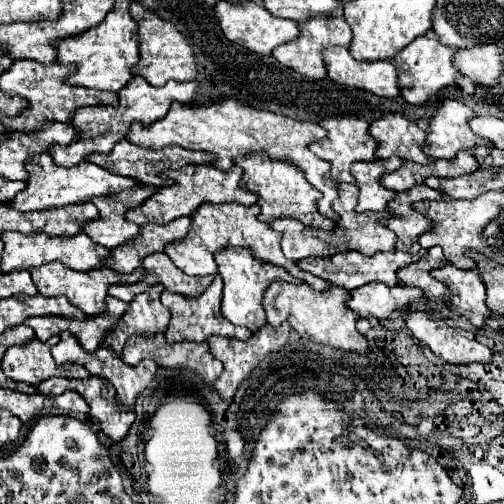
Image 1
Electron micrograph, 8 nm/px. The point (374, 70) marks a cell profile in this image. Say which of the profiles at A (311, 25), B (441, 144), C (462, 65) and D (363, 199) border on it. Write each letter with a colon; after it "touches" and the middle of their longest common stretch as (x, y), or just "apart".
A: touches (322, 55)
B: apart
C: apart
D: apart

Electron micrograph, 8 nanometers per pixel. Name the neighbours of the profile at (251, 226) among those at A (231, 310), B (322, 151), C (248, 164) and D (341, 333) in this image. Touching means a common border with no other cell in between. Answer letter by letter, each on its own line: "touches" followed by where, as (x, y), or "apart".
A: touches (256, 257)
B: apart
C: touches (259, 213)
D: touches (313, 287)

